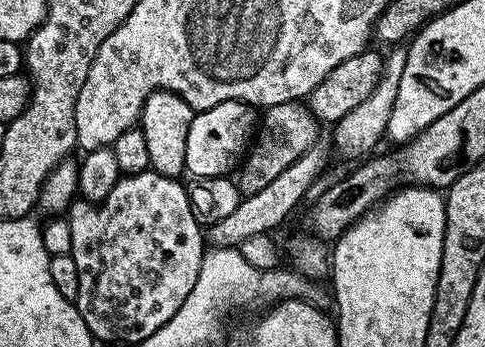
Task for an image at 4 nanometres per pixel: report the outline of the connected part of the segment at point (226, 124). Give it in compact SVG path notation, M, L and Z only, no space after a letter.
M241 100L220 102L211 108L201 109L188 130L186 172L191 177L224 176L233 173L251 147L252 137L256 132L254 112L251 105L244 104Z

